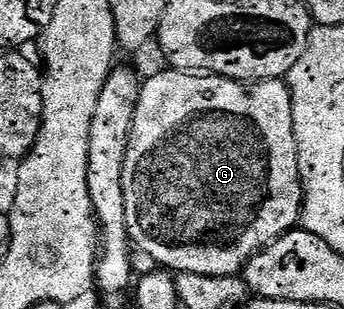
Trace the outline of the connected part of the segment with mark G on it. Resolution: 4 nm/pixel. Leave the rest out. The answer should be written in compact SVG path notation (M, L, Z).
M163 69L157 75L152 75L143 80L140 96L138 97L138 109L134 113L134 125L130 133L130 145L126 149L126 161L122 169L122 193L126 196L126 229L128 238L133 244L136 243L153 259L154 264L167 269L172 273L185 271L186 273L202 273L210 277L230 277L240 275L244 267L261 251L263 247L269 247L278 237L282 237L288 231L293 230L300 223L300 211L304 208L304 186L300 180L300 166L298 165L298 149L294 141L294 113L292 112L292 92L288 89L287 82L279 79L262 79L258 83L239 83L237 79L223 79L220 75L207 73L189 73L175 69Z

